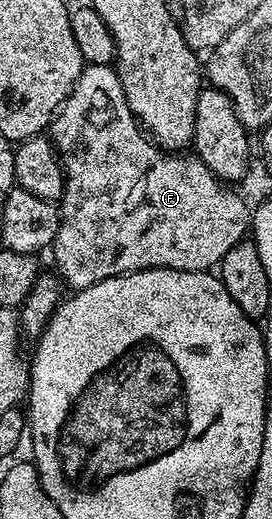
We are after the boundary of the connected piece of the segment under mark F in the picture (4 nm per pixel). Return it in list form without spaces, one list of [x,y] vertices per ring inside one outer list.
[[[86,64],[83,67],[80,78],[74,84],[74,89],[70,92],[69,98],[63,102],[56,118],[50,122],[48,139],[54,145],[54,150],[58,153],[66,174],[66,185],[60,201],[58,233],[52,245],[52,253],[54,252],[54,264],[58,267],[56,275],[67,289],[87,288],[96,282],[104,282],[113,276],[127,276],[129,272],[143,272],[146,268],[175,268],[181,272],[204,272],[213,269],[215,265],[221,262],[229,248],[243,243],[245,236],[242,235],[245,232],[247,235],[248,229],[251,227],[251,205],[246,205],[230,189],[233,187],[216,179],[208,170],[208,166],[204,166],[204,162],[199,160],[197,156],[193,154],[167,154],[150,139],[142,125],[138,123],[137,118],[132,114],[132,110],[124,98],[124,90],[120,86],[117,71],[109,64],[104,66]]]

